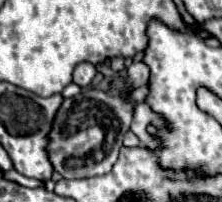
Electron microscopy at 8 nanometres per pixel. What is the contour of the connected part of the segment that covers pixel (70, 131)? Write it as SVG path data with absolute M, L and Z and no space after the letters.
M83 89L79 95L63 99L47 135L47 155L53 169L65 179L107 175L117 161L123 135L129 131L131 111L131 103L101 89Z

